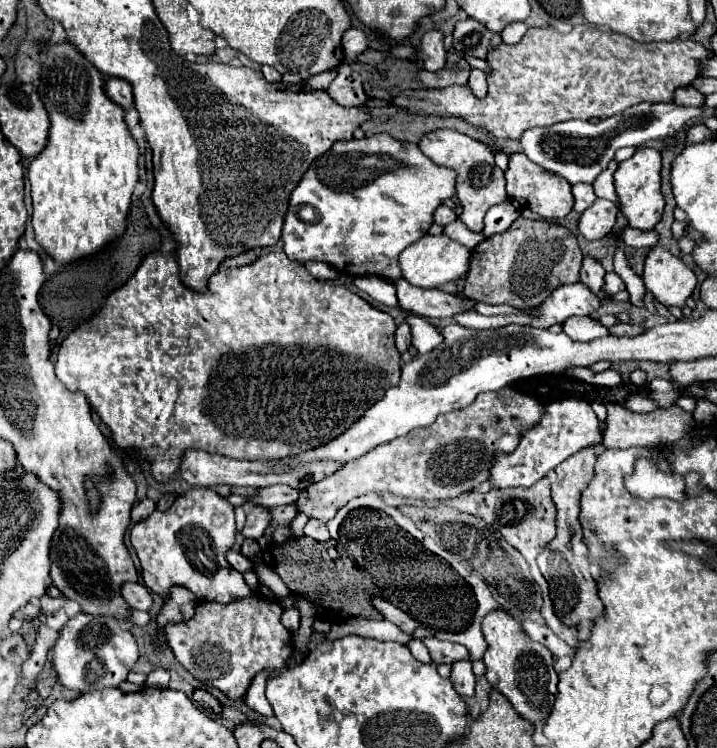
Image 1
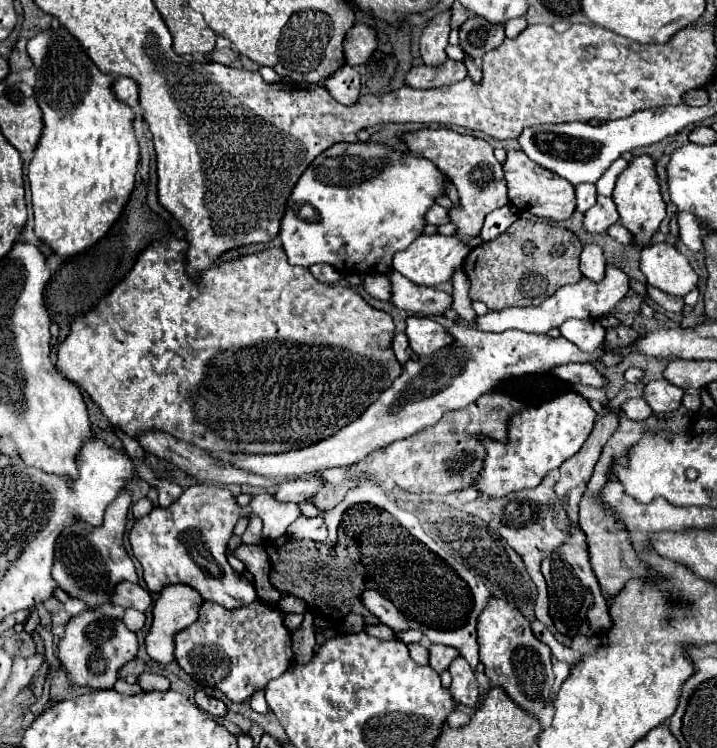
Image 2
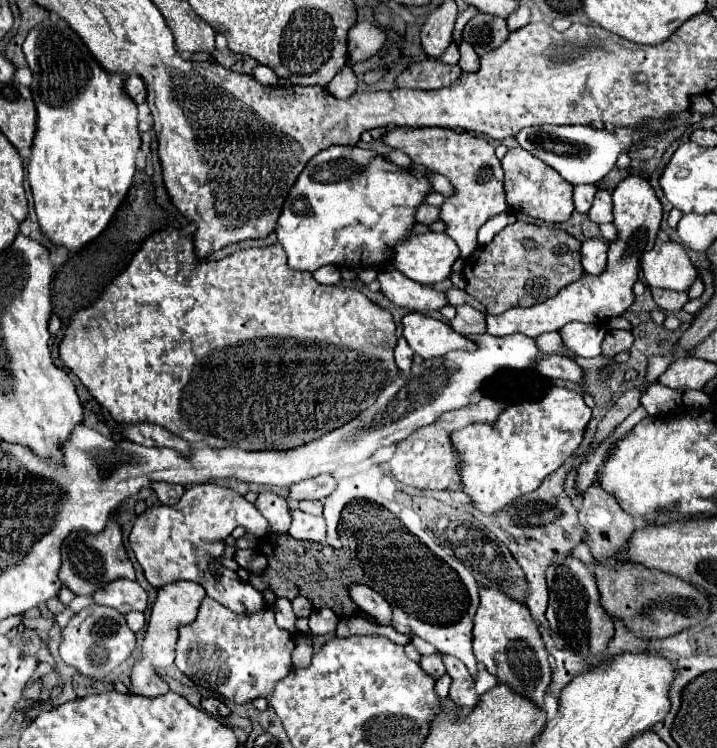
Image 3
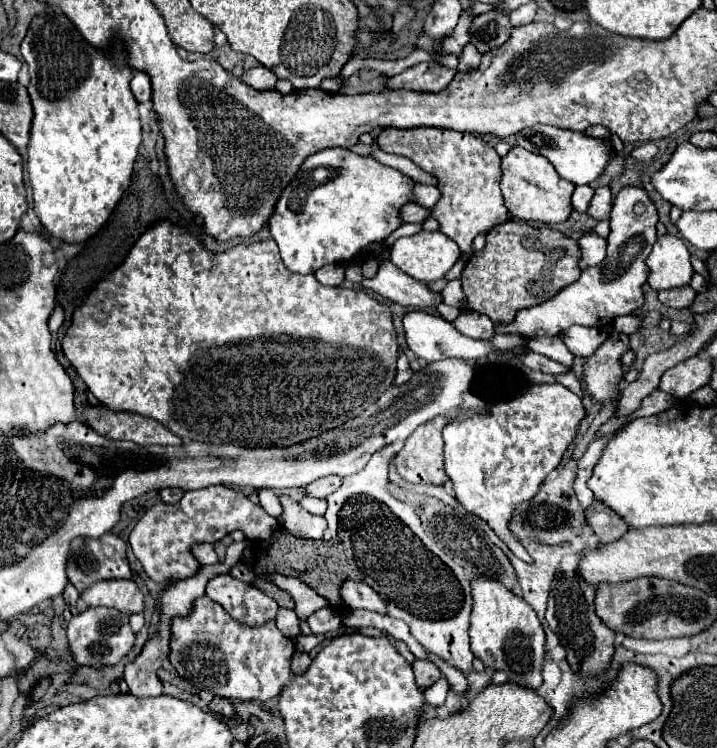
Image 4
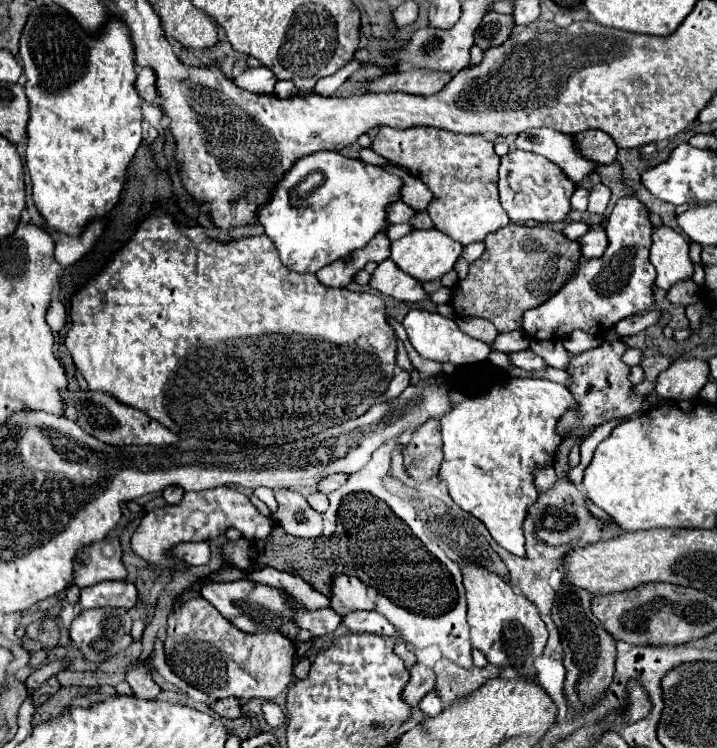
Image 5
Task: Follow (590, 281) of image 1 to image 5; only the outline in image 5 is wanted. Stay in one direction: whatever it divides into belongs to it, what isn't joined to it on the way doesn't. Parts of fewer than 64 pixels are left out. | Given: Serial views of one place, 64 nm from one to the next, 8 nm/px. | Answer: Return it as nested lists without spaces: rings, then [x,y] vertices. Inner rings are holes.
[[[590,224],[588,232],[578,240],[584,258],[598,258],[608,246],[608,236],[602,224]]]

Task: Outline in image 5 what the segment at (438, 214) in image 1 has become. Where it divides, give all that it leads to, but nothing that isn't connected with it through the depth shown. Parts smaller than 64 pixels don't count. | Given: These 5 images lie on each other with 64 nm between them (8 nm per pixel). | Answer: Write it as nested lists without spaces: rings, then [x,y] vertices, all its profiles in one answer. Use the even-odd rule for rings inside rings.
[[[402,200],[390,202],[386,206],[386,216],[388,216],[388,220],[392,224],[396,224],[396,222],[408,222],[412,218],[412,214],[414,214],[414,210],[408,204],[404,204]]]

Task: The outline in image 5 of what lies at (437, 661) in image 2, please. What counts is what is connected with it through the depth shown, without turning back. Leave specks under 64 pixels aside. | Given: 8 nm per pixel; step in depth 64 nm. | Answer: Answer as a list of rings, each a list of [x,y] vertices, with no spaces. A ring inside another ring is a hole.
[[[416,664],[412,670],[410,670],[410,680],[404,688],[404,694],[402,694],[402,700],[414,708],[420,704],[420,700],[434,690],[434,670],[432,668],[426,668],[422,664]]]

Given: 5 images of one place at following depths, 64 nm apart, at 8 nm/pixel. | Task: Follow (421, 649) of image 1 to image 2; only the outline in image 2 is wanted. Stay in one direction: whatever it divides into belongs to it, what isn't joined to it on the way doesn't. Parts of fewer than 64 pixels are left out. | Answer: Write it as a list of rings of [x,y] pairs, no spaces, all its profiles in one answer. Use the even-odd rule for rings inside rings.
[[[410,644],[410,658],[416,662],[416,664],[426,664],[428,660],[428,650],[422,646],[422,644]]]

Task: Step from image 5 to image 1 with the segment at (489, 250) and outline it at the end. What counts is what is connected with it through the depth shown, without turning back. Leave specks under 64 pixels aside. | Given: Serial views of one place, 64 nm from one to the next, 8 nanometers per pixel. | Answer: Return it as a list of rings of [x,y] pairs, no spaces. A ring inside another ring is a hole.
[[[520,216],[506,232],[486,238],[472,250],[464,296],[474,302],[536,308],[558,286],[578,282],[580,264],[582,252],[576,236],[568,228]]]

